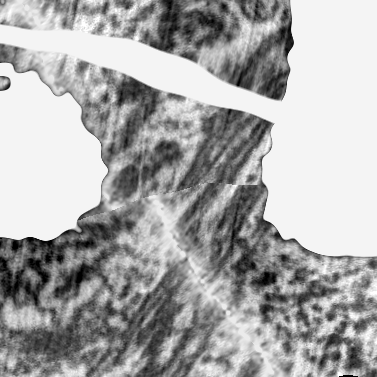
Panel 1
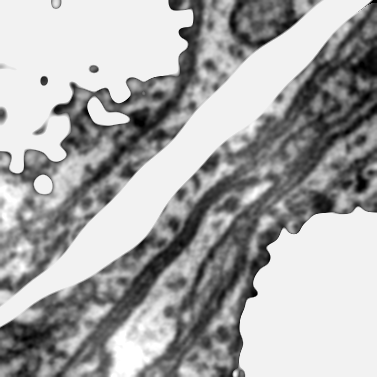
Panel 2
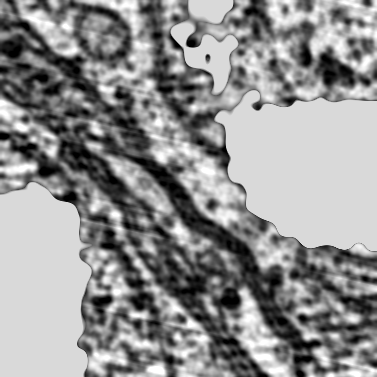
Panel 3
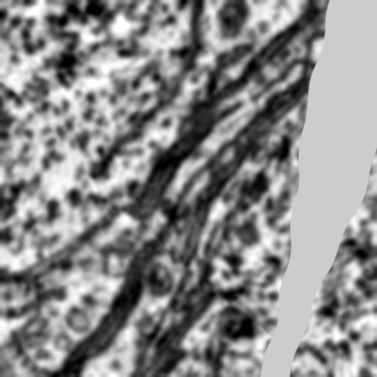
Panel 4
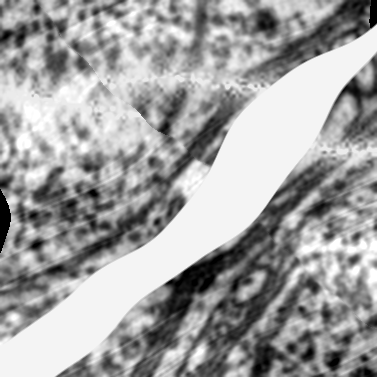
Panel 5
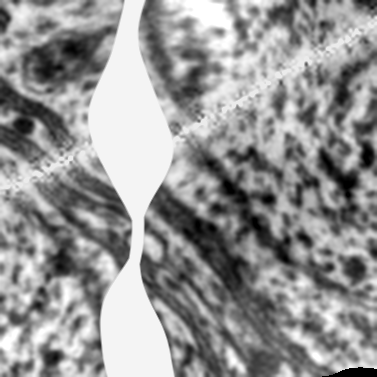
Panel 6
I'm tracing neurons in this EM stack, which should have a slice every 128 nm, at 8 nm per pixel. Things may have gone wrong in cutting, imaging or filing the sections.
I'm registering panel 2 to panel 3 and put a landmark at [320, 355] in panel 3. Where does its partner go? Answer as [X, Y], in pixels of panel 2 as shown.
[63, 363]

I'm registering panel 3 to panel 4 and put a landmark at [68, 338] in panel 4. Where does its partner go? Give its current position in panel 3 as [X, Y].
[303, 332]

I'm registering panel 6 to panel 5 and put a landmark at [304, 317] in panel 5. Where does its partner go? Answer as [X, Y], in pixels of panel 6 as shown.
[73, 296]

